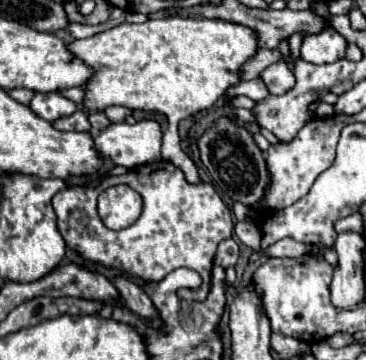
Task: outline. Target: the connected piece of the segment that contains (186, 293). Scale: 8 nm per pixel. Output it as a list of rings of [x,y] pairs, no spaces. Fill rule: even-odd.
[[[156,161],[130,169],[124,175],[104,179],[96,187],[67,187],[54,195],[52,207],[56,211],[58,229],[66,245],[88,261],[120,269],[122,273],[142,281],[160,281],[170,271],[180,267],[188,267],[200,273],[202,285],[198,289],[178,291],[178,297],[186,301],[202,301],[208,295],[216,247],[220,241],[232,237],[232,215],[216,189],[210,183],[190,185],[184,179],[184,173],[168,161]],[[118,183],[126,183],[138,191],[144,201],[144,209],[138,221],[130,227],[122,231],[110,231],[104,229],[104,223],[98,217],[96,199],[104,189]]]

